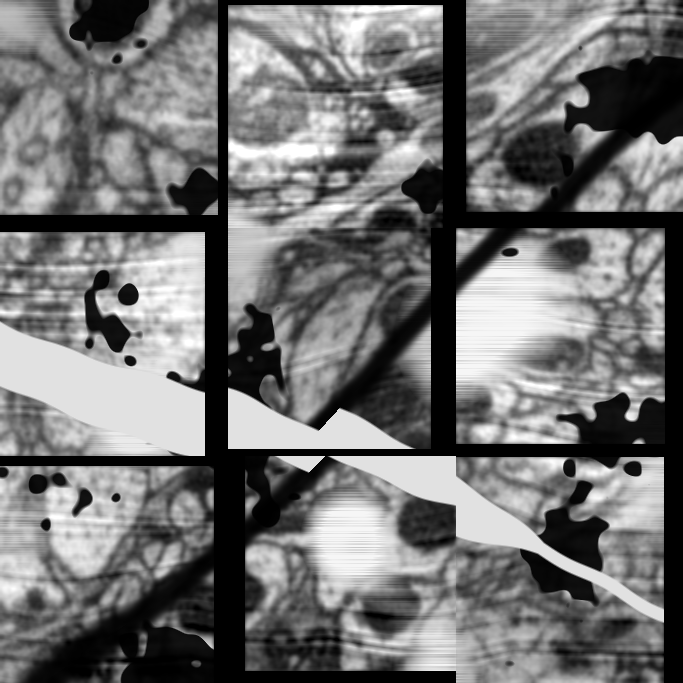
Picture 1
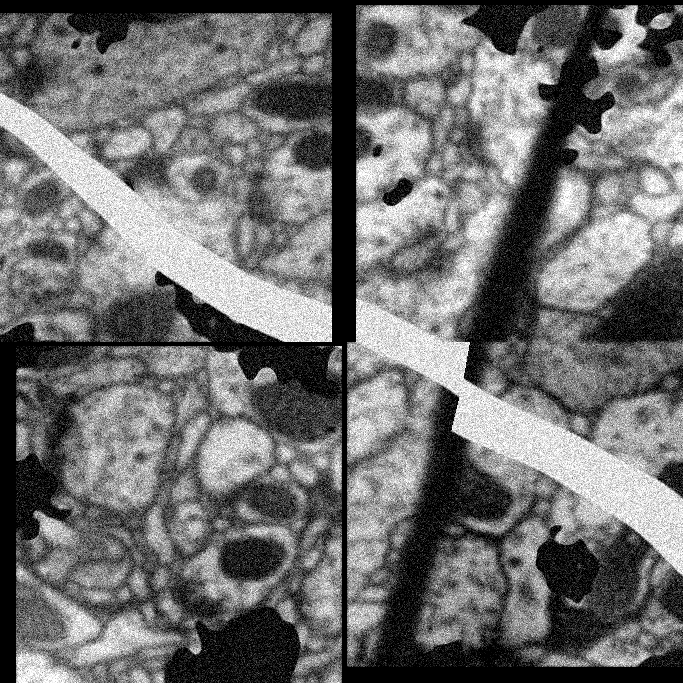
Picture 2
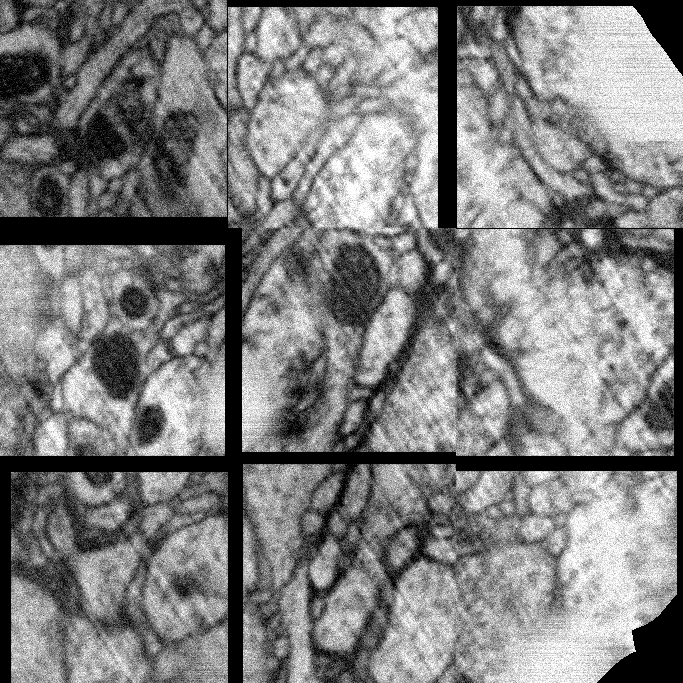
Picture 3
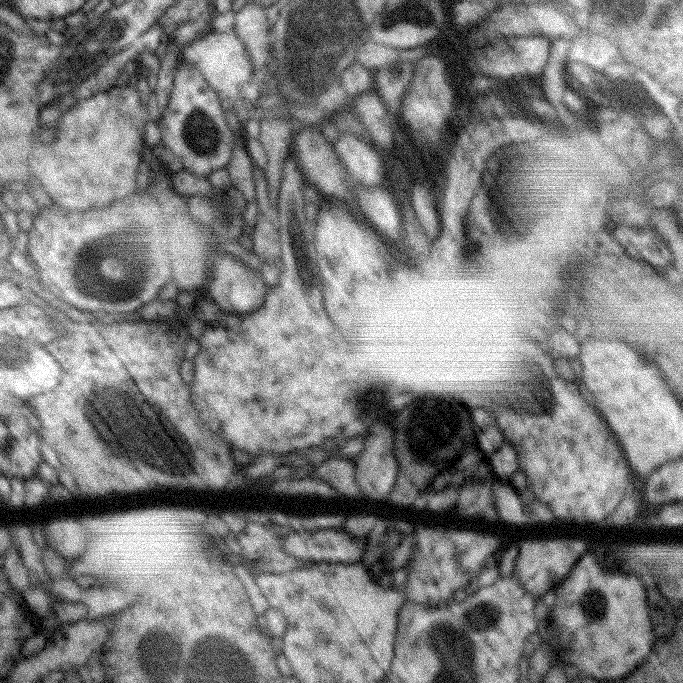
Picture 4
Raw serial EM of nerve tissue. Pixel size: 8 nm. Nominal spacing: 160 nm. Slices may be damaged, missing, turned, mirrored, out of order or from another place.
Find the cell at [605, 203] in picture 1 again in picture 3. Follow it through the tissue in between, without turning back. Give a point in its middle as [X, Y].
[278, 34]

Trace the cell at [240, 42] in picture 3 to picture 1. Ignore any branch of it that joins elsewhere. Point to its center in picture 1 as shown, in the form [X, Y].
[586, 268]

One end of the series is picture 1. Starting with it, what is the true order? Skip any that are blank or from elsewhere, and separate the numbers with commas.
1, 3, 2, 4

